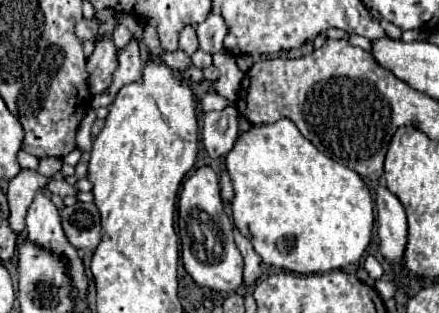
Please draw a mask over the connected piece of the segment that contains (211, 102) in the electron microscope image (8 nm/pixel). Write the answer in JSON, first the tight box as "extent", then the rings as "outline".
{"extent":[199,94,229,112],"outline":[[[203,94],[203,98],[199,100],[199,104],[201,104],[201,108],[203,108],[203,112],[211,112],[211,110],[221,110],[221,108],[225,108],[227,104],[229,104],[229,100],[227,98],[221,98],[221,96],[217,96],[217,94]]]}

